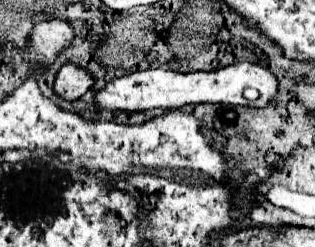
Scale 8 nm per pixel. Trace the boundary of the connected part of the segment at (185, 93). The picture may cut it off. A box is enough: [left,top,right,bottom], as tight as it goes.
[93,63,277,111]

